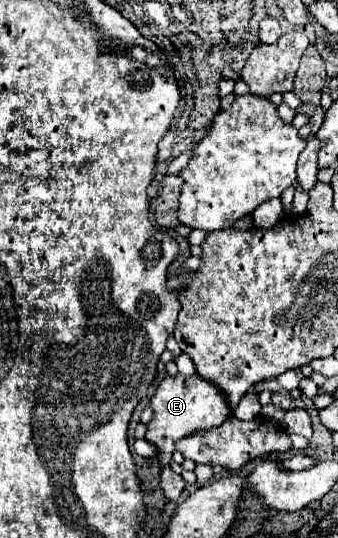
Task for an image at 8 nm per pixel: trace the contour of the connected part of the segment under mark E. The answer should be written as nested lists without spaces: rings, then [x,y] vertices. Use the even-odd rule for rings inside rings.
[[[178,374],[174,378],[166,376],[158,384],[158,388],[150,400],[150,406],[154,410],[154,418],[148,424],[146,440],[150,444],[154,444],[158,450],[158,454],[154,456],[154,462],[160,468],[170,464],[172,454],[176,450],[174,446],[178,440],[192,436],[192,434],[198,434],[202,430],[216,428],[224,420],[228,420],[228,416],[230,416],[230,408],[226,406],[226,398],[222,398],[222,394],[218,394],[218,390],[214,390],[214,386],[210,386],[208,382],[202,382],[202,378],[198,378],[196,374],[194,376]]]

